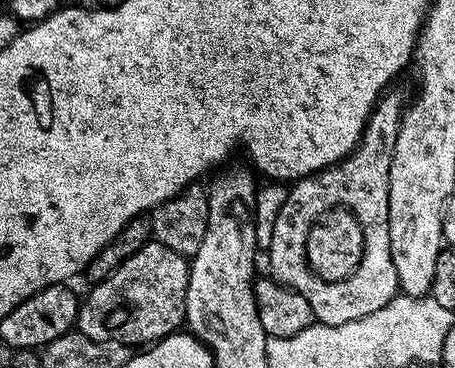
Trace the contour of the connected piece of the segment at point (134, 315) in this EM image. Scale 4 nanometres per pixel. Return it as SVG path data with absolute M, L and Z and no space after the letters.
M156 239L149 240L142 249L135 251L135 255L131 255L123 262L106 281L98 281L92 286L93 290L80 302L76 328L83 335L96 341L118 341L130 347L141 347L146 343L160 341L170 333L178 332L185 319L189 267L190 262L183 255L171 251L171 247L163 247Z

